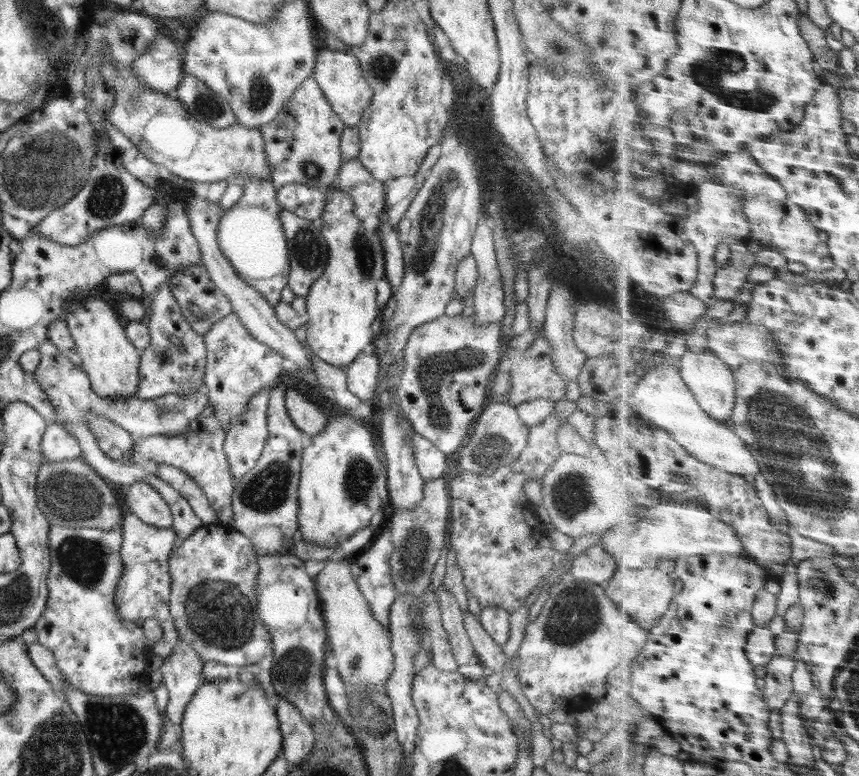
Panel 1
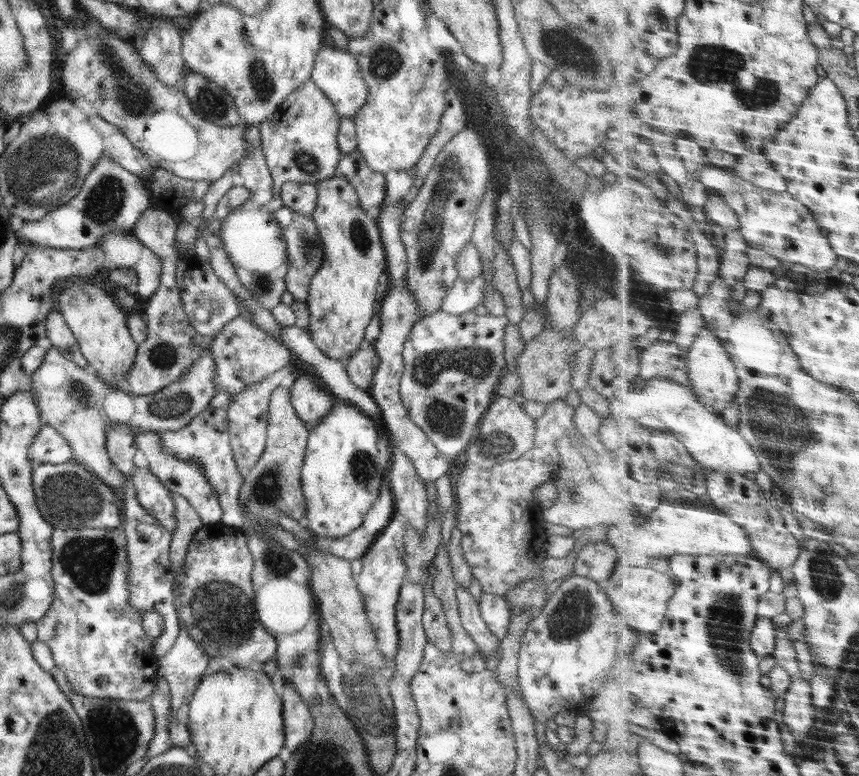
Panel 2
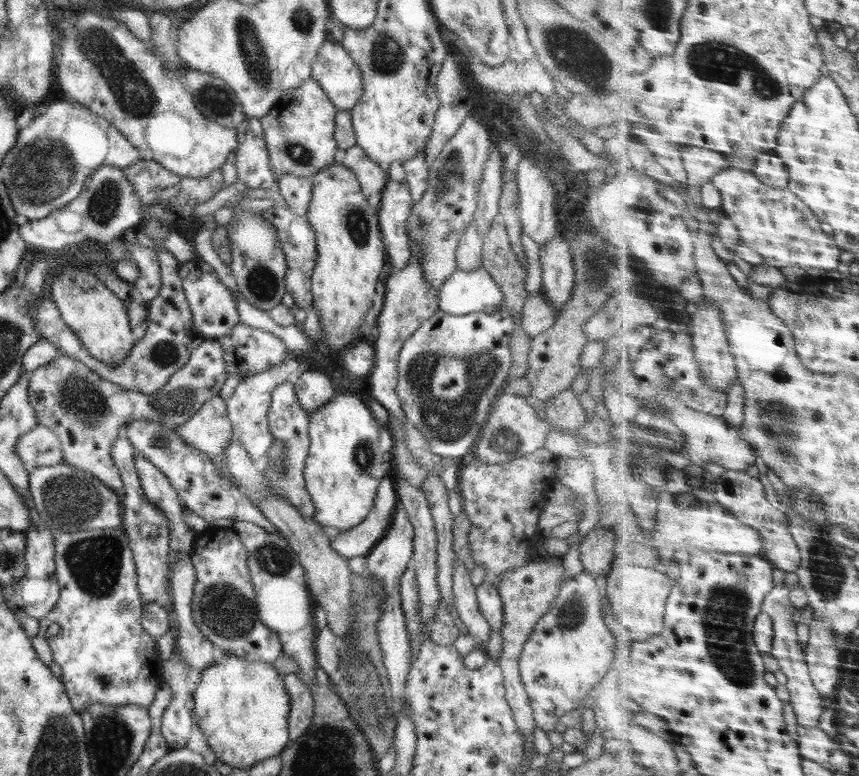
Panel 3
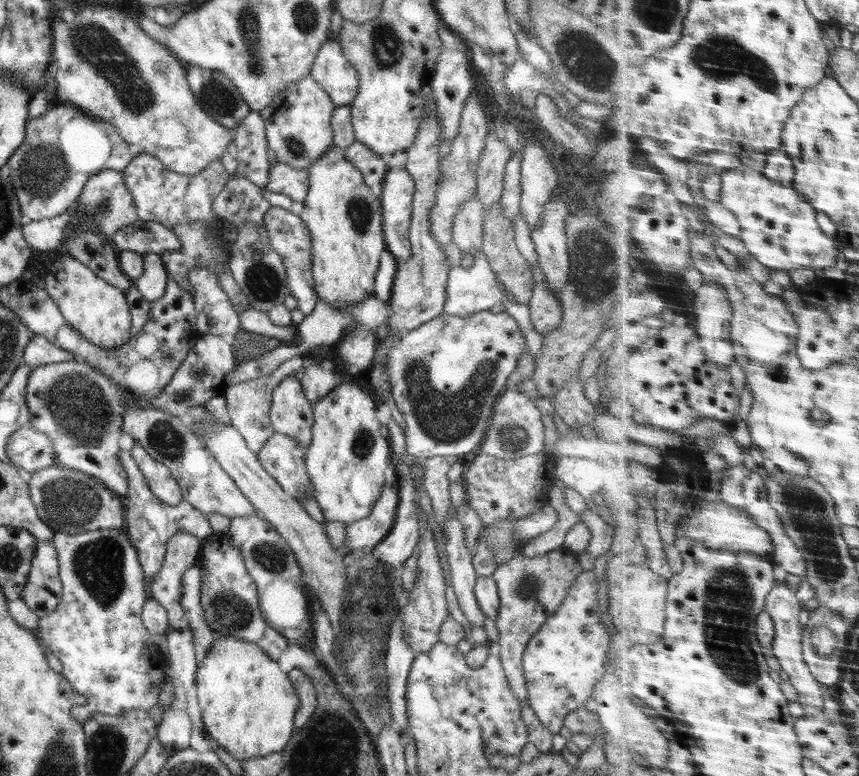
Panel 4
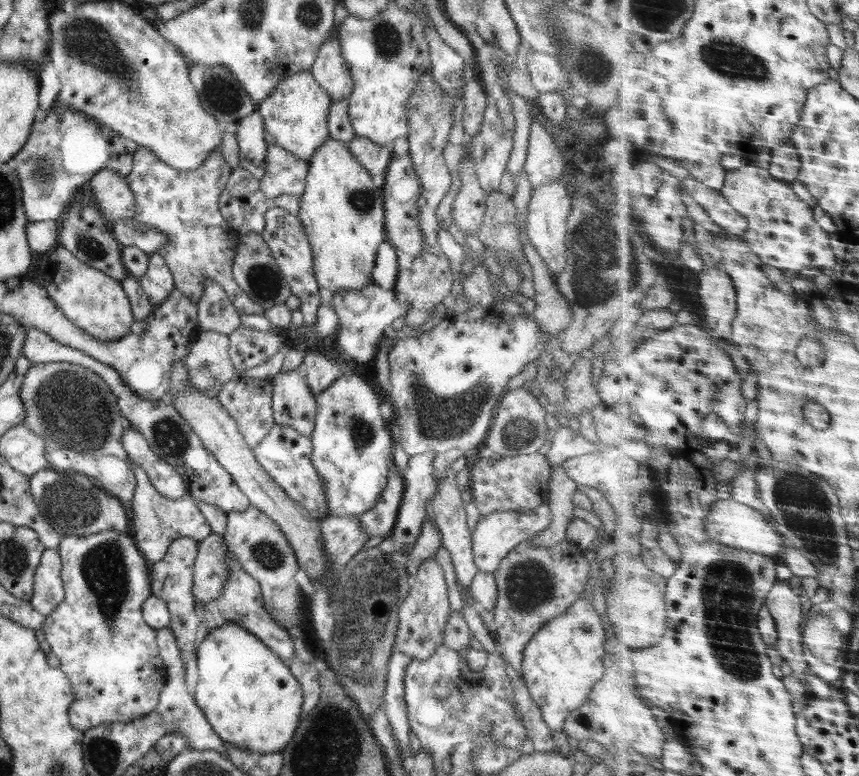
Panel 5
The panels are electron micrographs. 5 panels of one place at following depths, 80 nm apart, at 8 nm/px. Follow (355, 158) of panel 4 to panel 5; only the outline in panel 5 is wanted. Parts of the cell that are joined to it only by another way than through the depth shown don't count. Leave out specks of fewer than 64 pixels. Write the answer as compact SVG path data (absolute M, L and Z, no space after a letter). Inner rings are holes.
M354 136L349 143L349 148L352 157L356 157L362 167L368 169L372 179L385 173L392 159L390 148L378 146L368 138Z

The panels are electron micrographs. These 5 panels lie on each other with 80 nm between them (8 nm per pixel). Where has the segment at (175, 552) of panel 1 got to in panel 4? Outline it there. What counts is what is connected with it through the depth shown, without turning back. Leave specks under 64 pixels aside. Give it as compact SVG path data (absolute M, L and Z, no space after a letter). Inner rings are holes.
M212 534L200 543L197 563L203 570L200 601L206 613L206 623L219 637L234 637L240 641L256 644L270 659L277 661L288 650L288 639L271 628L259 608L259 597L254 579L248 574L242 553L226 535Z

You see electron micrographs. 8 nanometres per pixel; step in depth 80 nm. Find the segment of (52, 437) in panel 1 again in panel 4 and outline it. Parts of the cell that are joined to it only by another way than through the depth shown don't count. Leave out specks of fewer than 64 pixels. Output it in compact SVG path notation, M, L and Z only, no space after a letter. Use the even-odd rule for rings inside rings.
M30 422L19 428L7 442L6 452L12 464L25 475L56 464L50 439Z

